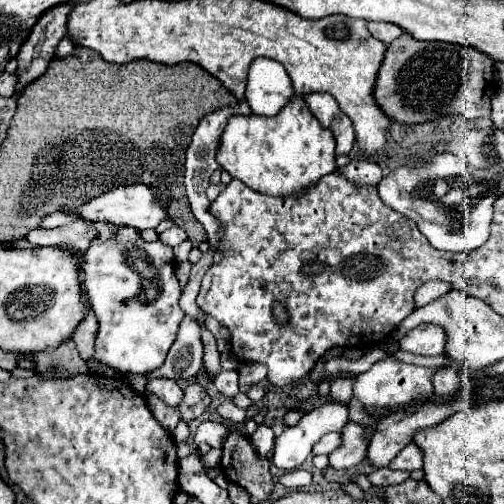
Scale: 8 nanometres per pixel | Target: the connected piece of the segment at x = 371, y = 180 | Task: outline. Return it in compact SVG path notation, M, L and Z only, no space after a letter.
M352 160L346 168L338 168L338 172L358 186L364 186L364 184L376 186L382 180L380 166L374 162L364 162L364 160Z

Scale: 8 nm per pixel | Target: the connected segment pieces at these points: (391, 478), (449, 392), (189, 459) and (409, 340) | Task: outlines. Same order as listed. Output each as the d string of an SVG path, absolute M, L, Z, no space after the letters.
M376 468L368 474L370 482L374 486L390 486L390 484L402 484L410 474L402 470L390 470L390 468Z
M438 368L432 374L432 386L434 386L434 396L436 398L450 398L462 388L462 382L460 382L458 372L454 368L442 368L442 370Z
M191 454L185 458L178 460L178 467L179 472L182 473L194 473L194 472L200 472L204 470L199 456L195 454Z
M420 324L410 330L400 342L400 350L422 354L422 356L438 356L446 352L446 330L438 324Z

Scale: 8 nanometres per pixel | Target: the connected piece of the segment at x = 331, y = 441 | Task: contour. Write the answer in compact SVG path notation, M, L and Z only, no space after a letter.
M326 434L326 436L322 436L320 442L314 444L312 452L314 454L330 454L334 448L338 448L338 442L340 442L340 434Z

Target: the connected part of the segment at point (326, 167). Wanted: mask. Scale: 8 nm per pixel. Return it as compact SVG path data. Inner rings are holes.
M296 96L282 114L274 118L258 118L252 116L234 116L224 128L222 146L218 148L218 164L236 180L244 182L256 192L268 196L302 196L310 186L314 186L322 176L336 170L336 142L330 130L322 128L318 120L306 110L306 102L302 96Z

